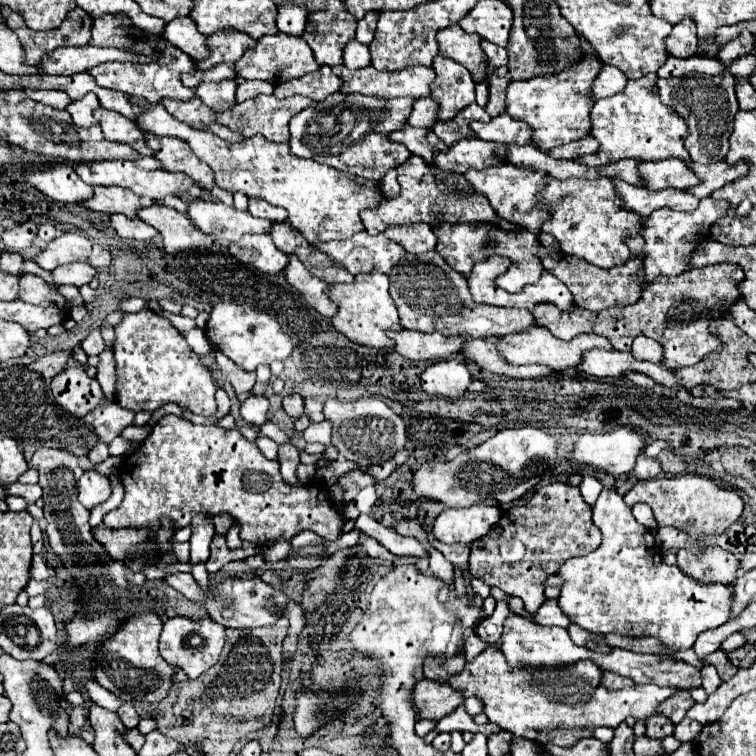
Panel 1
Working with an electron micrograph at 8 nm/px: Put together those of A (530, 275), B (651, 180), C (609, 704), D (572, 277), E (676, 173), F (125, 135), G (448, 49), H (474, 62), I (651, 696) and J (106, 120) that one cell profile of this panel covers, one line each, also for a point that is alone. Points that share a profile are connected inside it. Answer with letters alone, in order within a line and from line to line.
A
B E
C I
D
F J
G H

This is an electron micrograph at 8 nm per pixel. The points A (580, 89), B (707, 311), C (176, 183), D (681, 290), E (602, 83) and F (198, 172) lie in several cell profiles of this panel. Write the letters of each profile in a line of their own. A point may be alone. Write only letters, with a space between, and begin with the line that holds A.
A
B D
C
E
F

